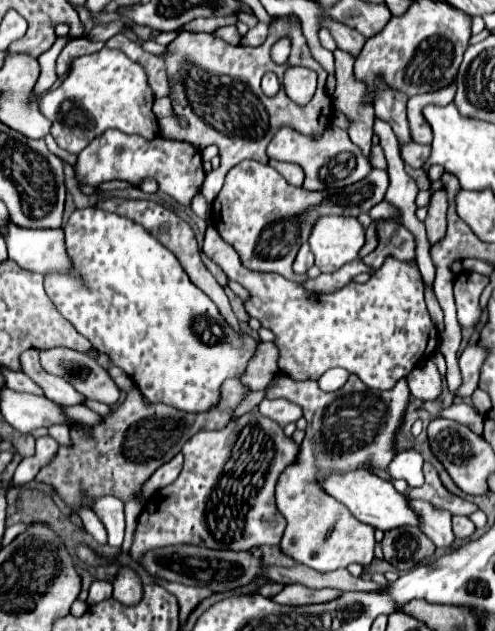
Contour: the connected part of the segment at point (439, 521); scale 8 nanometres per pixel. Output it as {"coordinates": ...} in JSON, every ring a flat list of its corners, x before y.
{"coordinates":[[409,501,421,517,421,531,435,543,439,549,451,549,455,543,451,529,451,513,435,509,425,501]]}

